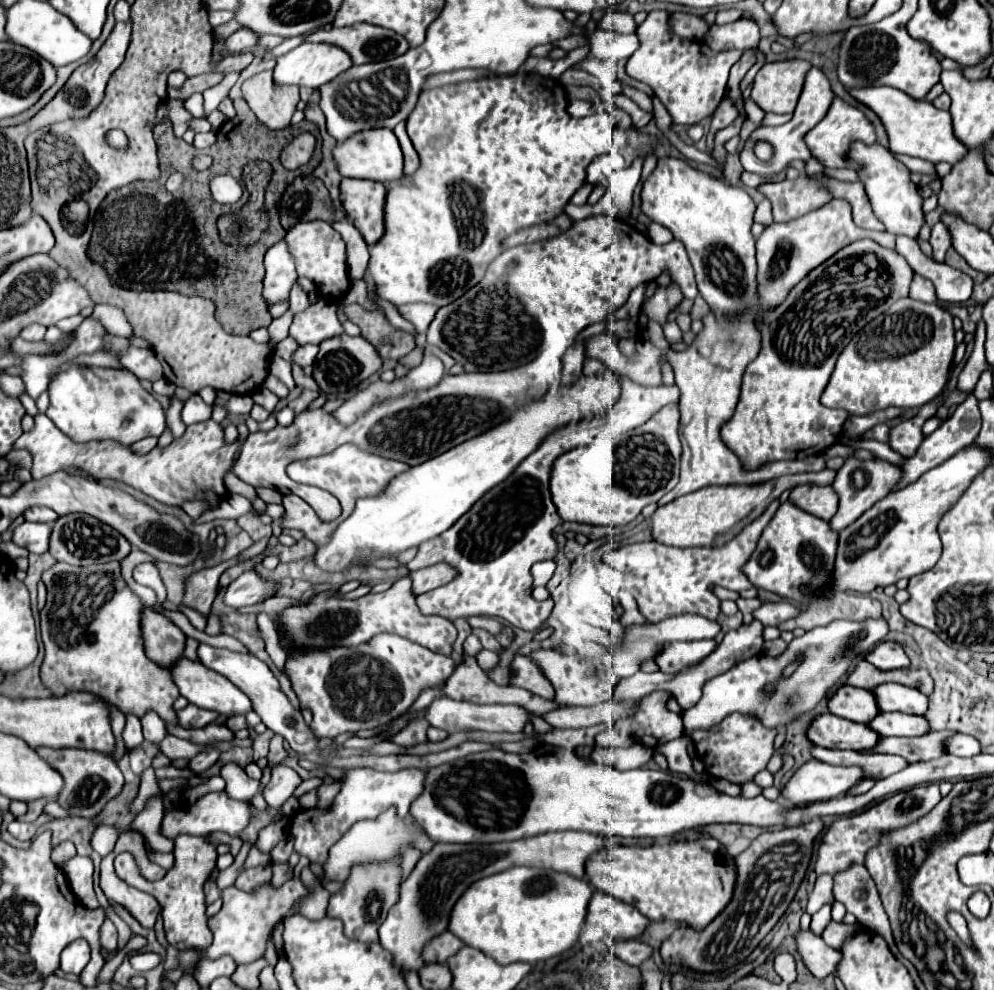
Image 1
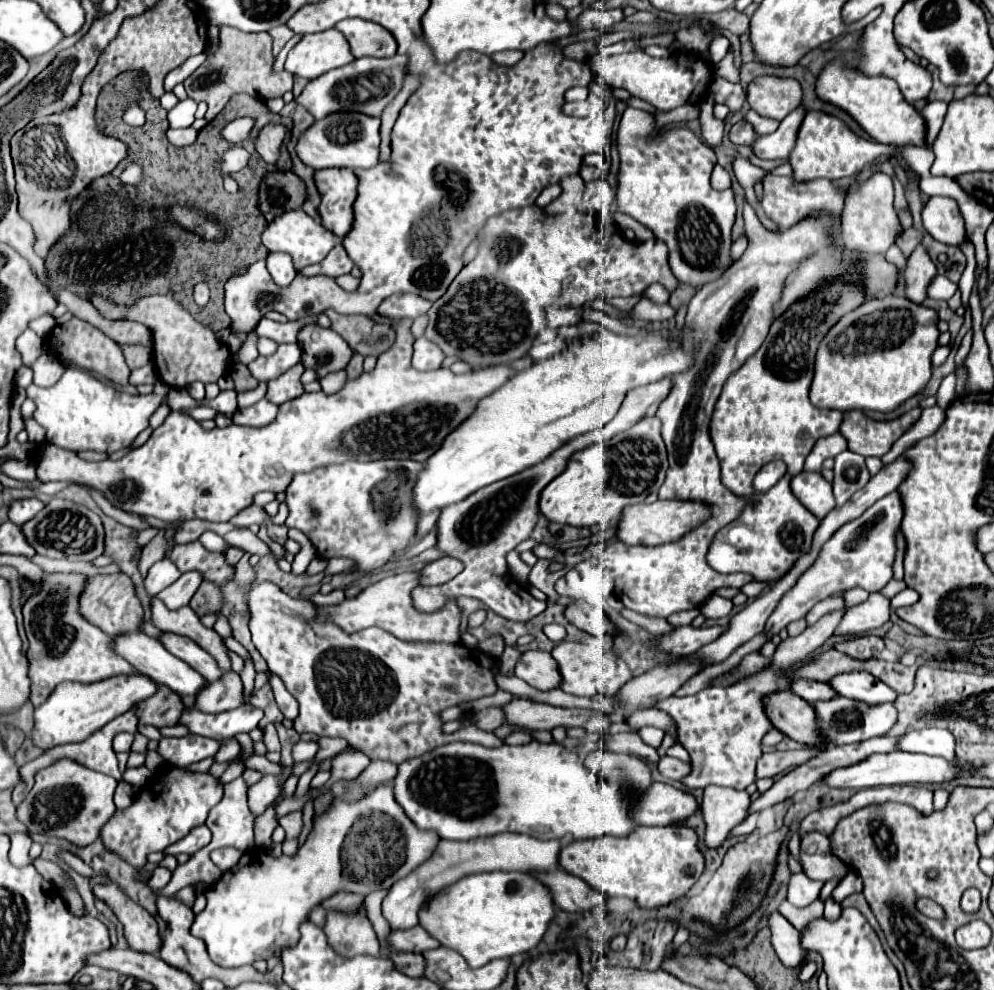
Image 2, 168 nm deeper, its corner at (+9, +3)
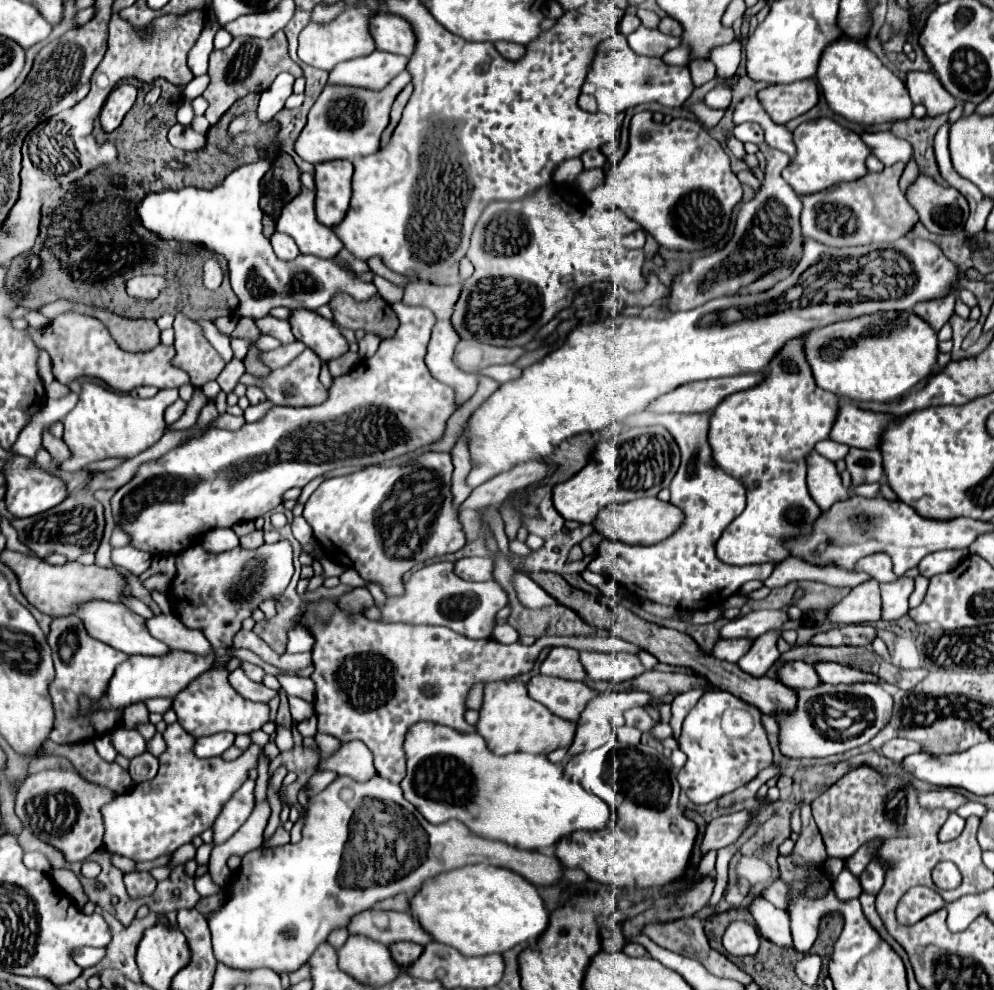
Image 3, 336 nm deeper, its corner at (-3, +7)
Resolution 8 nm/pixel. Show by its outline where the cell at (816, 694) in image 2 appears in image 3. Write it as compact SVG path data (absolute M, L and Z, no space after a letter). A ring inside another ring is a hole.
M788 664L788 668L780 668L780 680L782 684L788 684L790 688L816 688L822 684L816 668L810 664Z

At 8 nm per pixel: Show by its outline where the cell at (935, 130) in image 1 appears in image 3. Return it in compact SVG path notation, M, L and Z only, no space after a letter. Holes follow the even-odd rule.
M838 40L830 44L820 58L816 78L826 92L828 106L850 122L858 122L862 126L880 126L912 118L914 102L908 94L906 84L860 42Z

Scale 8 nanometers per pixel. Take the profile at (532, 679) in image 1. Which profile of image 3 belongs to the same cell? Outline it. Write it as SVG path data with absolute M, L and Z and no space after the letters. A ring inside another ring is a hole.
M552 648L546 660L540 664L540 674L556 676L564 680L584 680L586 672L578 660L578 650L574 648Z

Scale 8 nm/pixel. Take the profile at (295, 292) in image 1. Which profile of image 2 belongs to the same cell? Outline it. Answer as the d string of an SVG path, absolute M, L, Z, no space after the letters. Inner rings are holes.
M270 252L266 258L266 266L268 266L268 272L272 274L274 282L280 286L288 286L296 276L292 258L286 252Z

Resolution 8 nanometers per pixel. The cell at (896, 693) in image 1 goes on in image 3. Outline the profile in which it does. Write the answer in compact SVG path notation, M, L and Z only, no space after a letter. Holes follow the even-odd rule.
M820 662L816 664L816 672L818 676L822 678L822 682L826 684L858 684L858 682L874 682L878 684L880 678L874 676L874 674L868 674L868 672L862 672L862 670L856 670L856 668L850 668L850 666L840 666L836 662Z

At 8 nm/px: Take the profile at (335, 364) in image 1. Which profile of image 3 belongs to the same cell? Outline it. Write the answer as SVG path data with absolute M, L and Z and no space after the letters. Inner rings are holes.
M292 310L290 324L296 340L304 342L324 362L340 358L348 352L348 340L340 334L338 326L316 312Z

